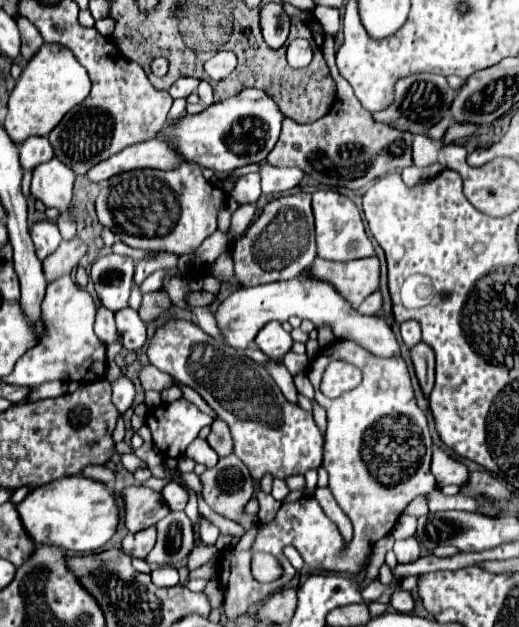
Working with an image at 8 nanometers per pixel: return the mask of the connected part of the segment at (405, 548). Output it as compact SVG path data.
M406 538L406 540L398 540L394 544L394 554L398 564L410 564L414 560L420 558L420 544L416 538Z

